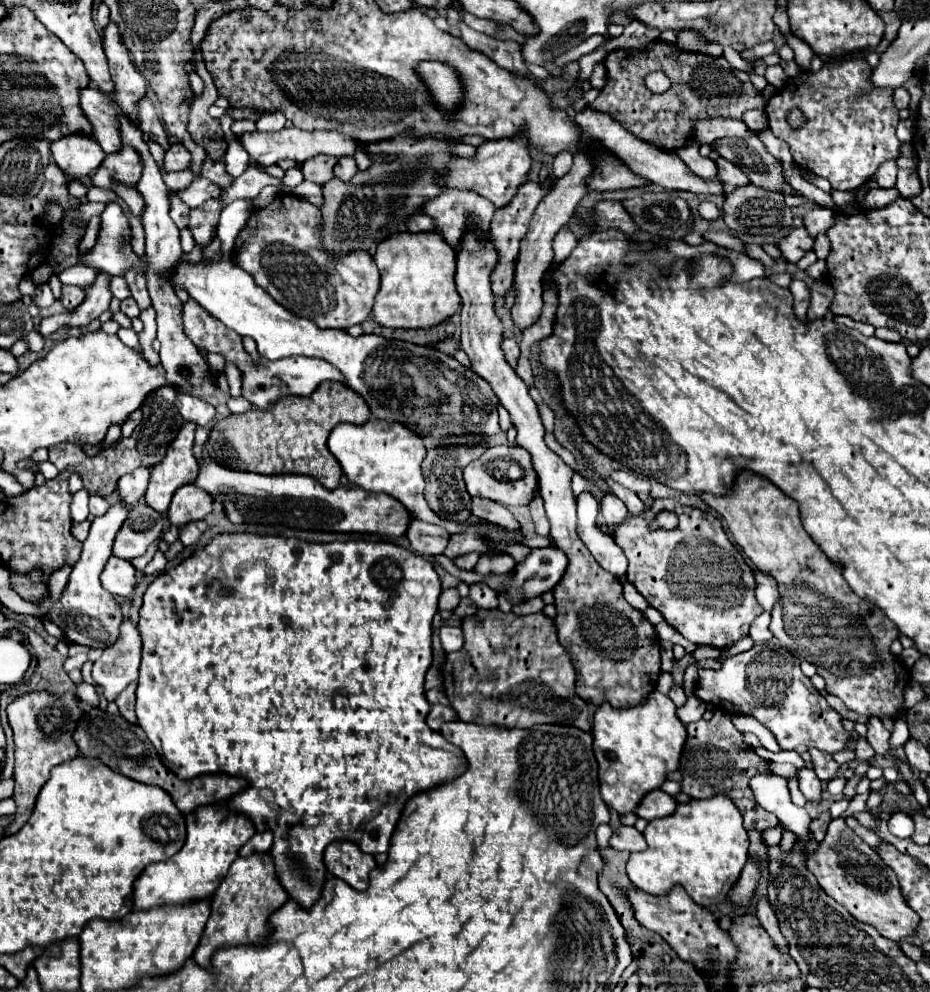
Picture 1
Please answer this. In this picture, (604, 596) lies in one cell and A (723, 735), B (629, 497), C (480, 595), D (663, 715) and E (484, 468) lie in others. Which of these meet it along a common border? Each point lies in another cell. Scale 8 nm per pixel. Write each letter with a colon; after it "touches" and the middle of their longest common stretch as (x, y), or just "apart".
A: apart
B: apart
C: apart
D: touches (630, 707)
E: touches (532, 465)

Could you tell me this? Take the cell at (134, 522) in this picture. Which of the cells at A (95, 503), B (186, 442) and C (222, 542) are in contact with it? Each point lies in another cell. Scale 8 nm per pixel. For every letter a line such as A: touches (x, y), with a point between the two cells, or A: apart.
A: apart
B: touches (153, 508)
C: apart

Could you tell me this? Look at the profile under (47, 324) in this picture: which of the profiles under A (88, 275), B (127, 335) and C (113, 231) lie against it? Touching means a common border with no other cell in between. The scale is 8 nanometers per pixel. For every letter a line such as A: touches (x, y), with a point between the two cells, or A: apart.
A: touches (93, 282)
B: apart
C: touches (106, 272)

